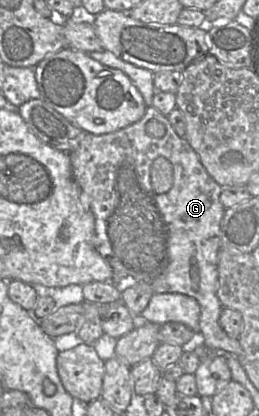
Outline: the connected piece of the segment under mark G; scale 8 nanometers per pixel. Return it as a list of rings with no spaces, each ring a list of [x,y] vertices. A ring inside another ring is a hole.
[[[149,106],[141,120],[123,129],[102,135],[83,134],[78,148],[69,157],[73,178],[95,217],[94,246],[113,270],[111,282],[120,289],[126,283],[142,281],[149,284],[155,293],[181,293],[195,298],[200,306],[201,344],[211,352],[231,353],[239,357],[242,347],[238,339],[229,337],[219,323],[223,308],[217,297],[220,225],[226,210],[220,202],[223,188],[208,174],[188,141],[175,132],[167,116]],[[153,119],[166,128],[161,138],[146,132],[146,124]],[[158,157],[171,162],[174,175],[171,189],[162,194],[155,193],[151,185],[151,166]]]

